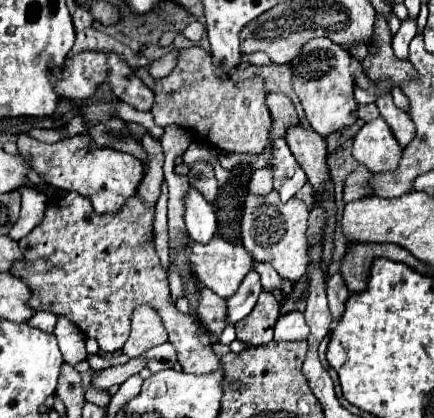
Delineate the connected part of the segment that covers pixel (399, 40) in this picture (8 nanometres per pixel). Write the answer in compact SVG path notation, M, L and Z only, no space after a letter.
M408 16L402 20L400 30L392 38L392 48L394 48L394 54L398 54L398 58L402 60L408 58L408 44L414 36L416 36L416 20Z

